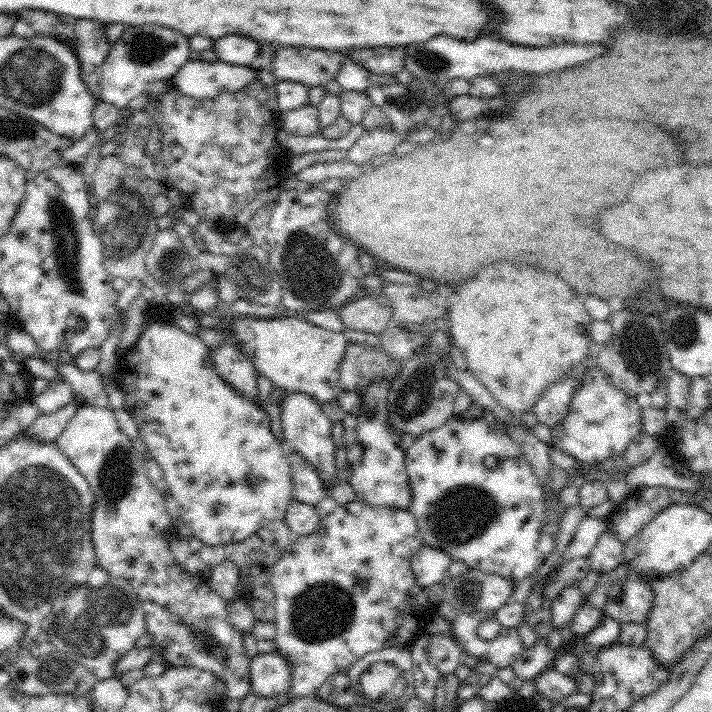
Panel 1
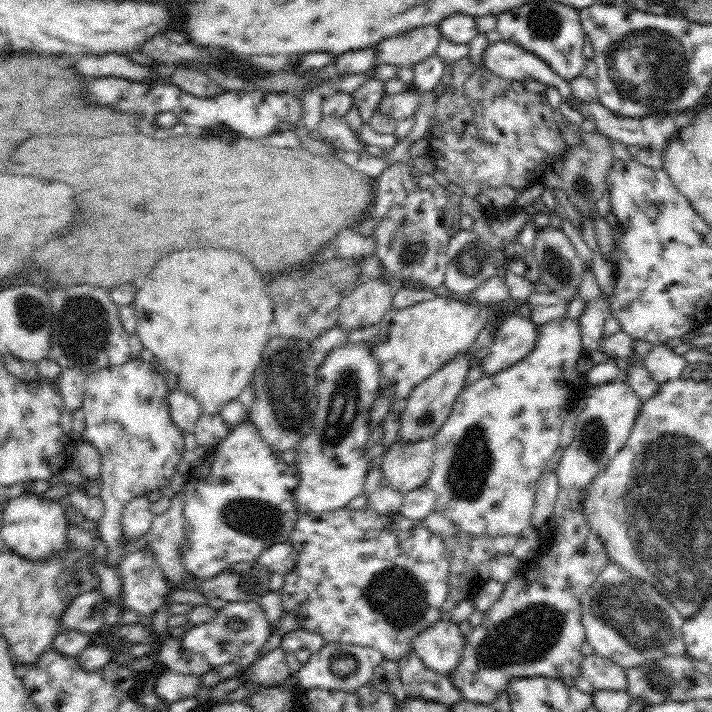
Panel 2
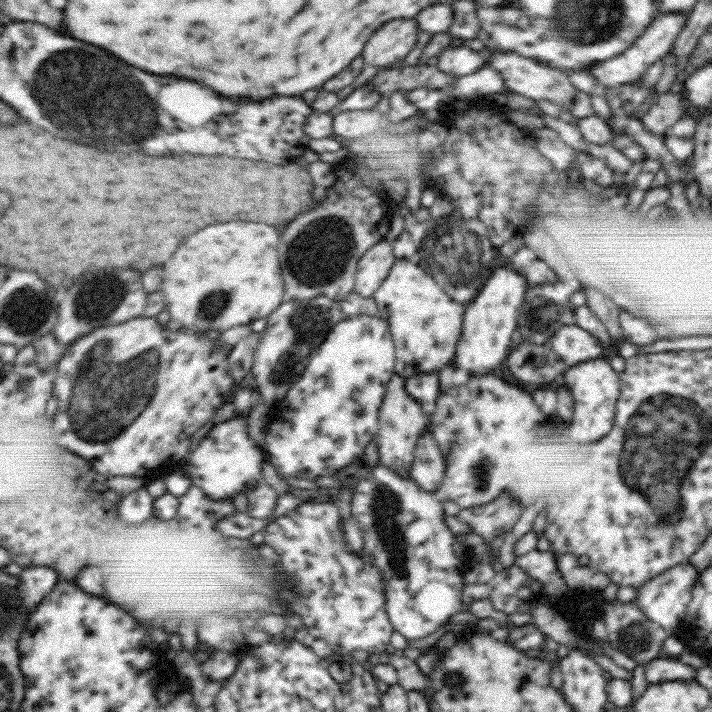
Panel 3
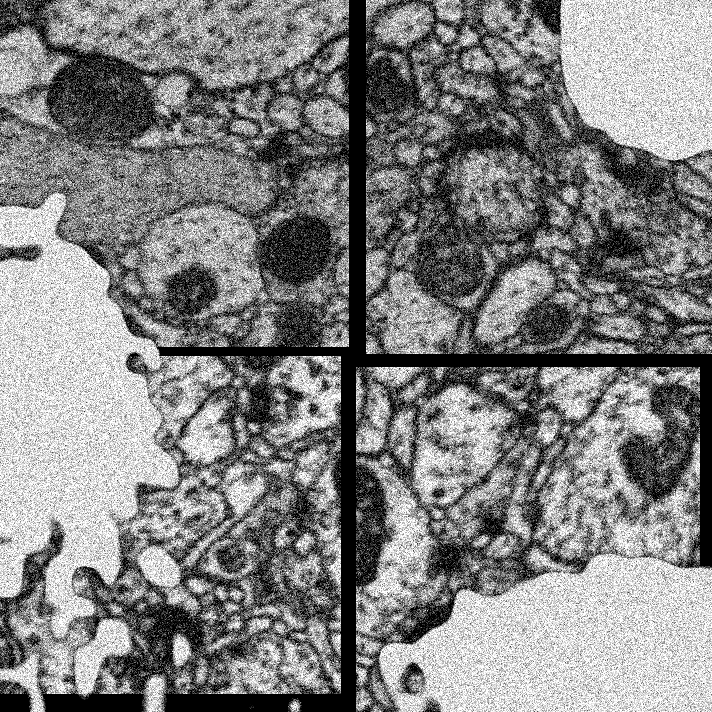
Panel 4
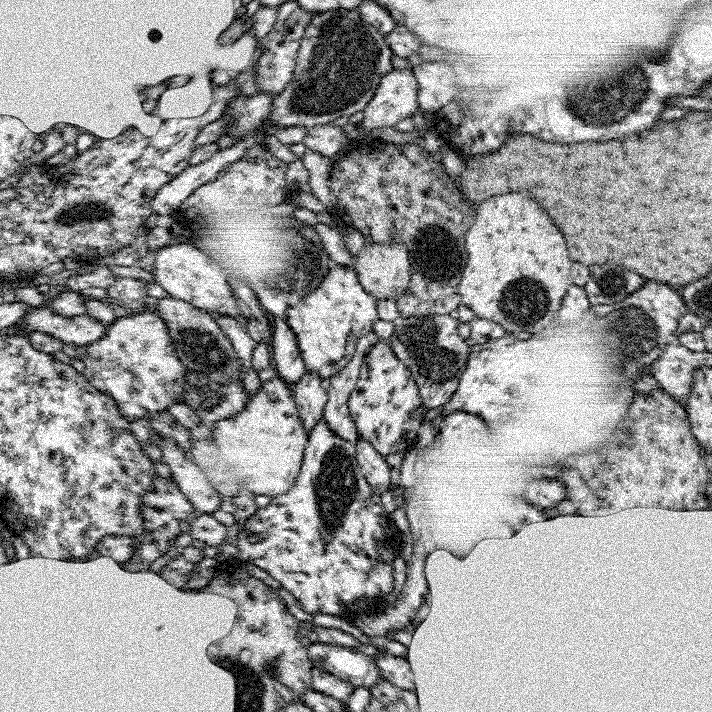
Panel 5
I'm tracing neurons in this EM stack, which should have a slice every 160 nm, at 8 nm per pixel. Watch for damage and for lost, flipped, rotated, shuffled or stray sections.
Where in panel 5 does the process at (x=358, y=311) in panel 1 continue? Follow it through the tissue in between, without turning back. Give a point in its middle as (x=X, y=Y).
(x=386, y=272)

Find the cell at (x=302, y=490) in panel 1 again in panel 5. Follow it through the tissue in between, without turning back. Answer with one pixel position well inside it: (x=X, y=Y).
(x=338, y=389)

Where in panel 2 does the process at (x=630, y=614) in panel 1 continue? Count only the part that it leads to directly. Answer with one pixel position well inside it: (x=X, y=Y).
(x=84, y=613)

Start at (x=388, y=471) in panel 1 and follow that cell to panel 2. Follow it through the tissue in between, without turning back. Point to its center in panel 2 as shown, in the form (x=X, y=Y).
(x=334, y=473)

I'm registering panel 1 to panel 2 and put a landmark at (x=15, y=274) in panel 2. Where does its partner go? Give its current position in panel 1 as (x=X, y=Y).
(x=698, y=284)

